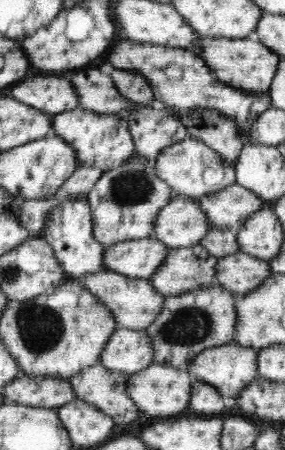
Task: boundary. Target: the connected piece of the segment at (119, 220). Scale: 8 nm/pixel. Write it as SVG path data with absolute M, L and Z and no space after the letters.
M135 152L122 165L104 171L102 177L96 181L96 185L86 197L91 207L94 240L98 241L98 244L108 247L121 243L121 241L152 238L154 221L158 217L158 212L169 202L171 197L171 187L156 175L154 160L145 159Z

